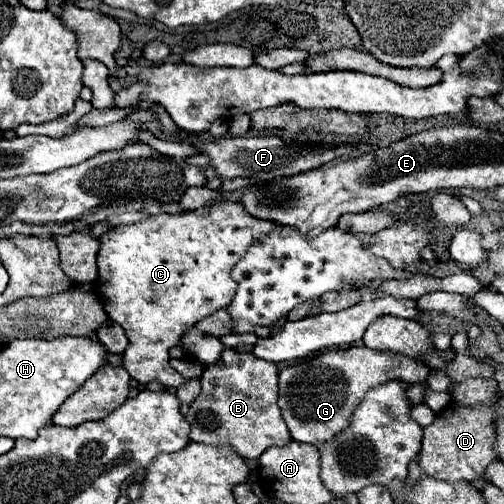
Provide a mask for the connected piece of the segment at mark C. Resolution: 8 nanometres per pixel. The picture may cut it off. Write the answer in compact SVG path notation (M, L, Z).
M219 201L215 205L207 205L197 211L177 215L161 213L143 217L137 223L113 227L111 231L99 237L101 243L97 253L99 275L91 283L93 293L99 295L109 319L113 319L125 329L129 345L123 353L123 367L137 383L149 385L151 381L157 381L165 389L179 387L185 383L185 379L169 363L169 349L179 345L181 337L197 321L229 305L237 289L237 283L231 279L231 269L245 255L245 249L249 249L253 241L269 233L269 229L273 227L275 227L273 221L263 221L245 213L241 203Z

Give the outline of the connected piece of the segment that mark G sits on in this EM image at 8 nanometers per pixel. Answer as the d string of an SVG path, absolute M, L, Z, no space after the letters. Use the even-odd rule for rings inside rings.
M355 345L355 347L347 347L347 349L329 349L317 357L305 359L301 363L295 365L287 365L279 371L279 409L283 413L283 419L291 431L291 437L303 443L311 443L311 445L319 445L321 441L331 439L335 433L339 433L341 429L347 427L349 423L349 415L353 413L353 409L359 405L359 401L363 399L363 395L381 383L387 381L403 381L403 383L423 383L429 375L429 367L423 361L417 361L413 357L405 357L401 353L391 353L391 351L377 351L377 349L369 349L365 345Z

